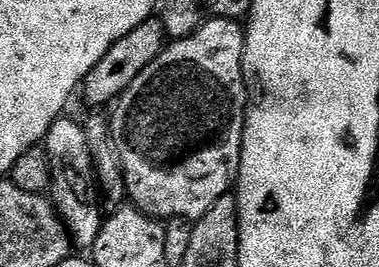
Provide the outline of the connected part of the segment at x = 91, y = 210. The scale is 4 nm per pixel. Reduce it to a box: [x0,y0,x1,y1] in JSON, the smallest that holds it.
[43,118,103,250]

